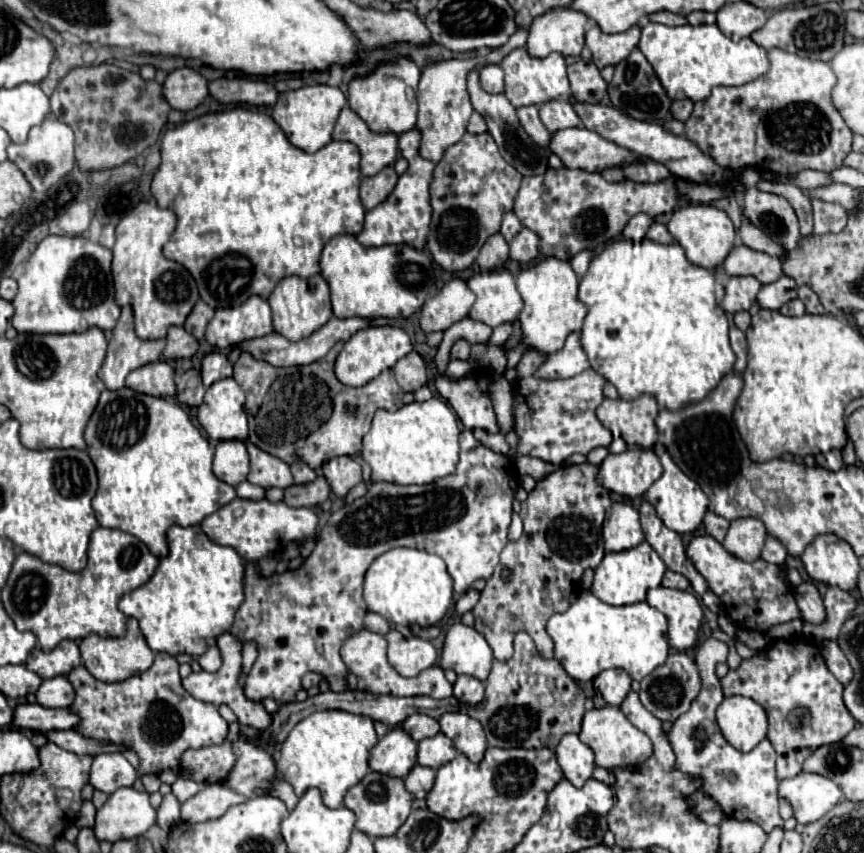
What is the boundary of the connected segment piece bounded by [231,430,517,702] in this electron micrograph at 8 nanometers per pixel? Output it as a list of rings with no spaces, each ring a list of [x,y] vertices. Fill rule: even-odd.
[[[463,430],[459,436],[461,444],[461,460],[457,464],[457,472],[445,478],[439,478],[431,484],[423,486],[399,486],[391,482],[375,482],[369,492],[353,502],[345,504],[337,512],[331,514],[327,524],[321,530],[319,542],[311,556],[297,568],[285,574],[273,574],[271,578],[263,578],[255,564],[245,564],[245,602],[241,604],[231,634],[241,638],[243,642],[255,640],[259,646],[259,656],[247,674],[245,694],[249,700],[273,698],[277,702],[293,702],[295,694],[301,690],[301,678],[305,672],[323,674],[333,692],[345,692],[345,676],[347,668],[339,656],[341,644],[363,630],[363,618],[367,614],[367,606],[363,602],[363,578],[371,562],[383,552],[409,546],[417,550],[427,550],[441,556],[447,564],[447,572],[453,578],[453,588],[457,594],[465,594],[471,590],[475,580],[489,580],[493,568],[499,562],[499,554],[509,542],[507,530],[511,524],[511,502],[517,490],[517,468],[511,458],[503,454],[495,454],[475,440],[471,430]],[[477,464],[495,464],[491,474],[493,480],[477,478],[477,472],[471,472]]]

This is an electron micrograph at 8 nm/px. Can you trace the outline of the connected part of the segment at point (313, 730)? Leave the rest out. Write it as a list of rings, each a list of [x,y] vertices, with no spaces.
[[[323,710],[303,718],[281,746],[277,772],[293,786],[297,796],[309,788],[319,788],[327,808],[343,806],[347,790],[369,774],[369,752],[377,744],[373,720],[367,716],[351,716],[351,712]]]

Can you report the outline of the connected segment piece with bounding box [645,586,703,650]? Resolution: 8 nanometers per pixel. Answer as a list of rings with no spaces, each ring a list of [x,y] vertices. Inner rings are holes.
[[[659,586],[647,592],[647,604],[659,608],[669,620],[669,644],[677,650],[691,648],[697,642],[697,632],[703,620],[699,600],[687,590],[671,590]]]

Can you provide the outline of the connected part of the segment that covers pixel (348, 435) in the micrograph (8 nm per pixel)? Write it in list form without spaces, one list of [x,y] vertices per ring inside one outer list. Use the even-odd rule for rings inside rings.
[[[339,342],[325,354],[321,362],[301,368],[277,368],[265,360],[255,360],[249,352],[241,352],[235,362],[233,378],[243,390],[249,390],[249,394],[253,394],[251,398],[255,404],[247,404],[247,414],[251,424],[249,440],[255,446],[271,452],[273,456],[279,456],[281,460],[287,460],[287,464],[303,460],[313,470],[317,470],[335,456],[359,454],[361,440],[371,428],[375,410],[397,410],[397,394],[401,390],[415,392],[427,382],[427,366],[423,358],[417,352],[411,352],[403,356],[391,370],[383,370],[365,386],[345,386],[333,372],[333,364],[341,348],[343,344]]]

